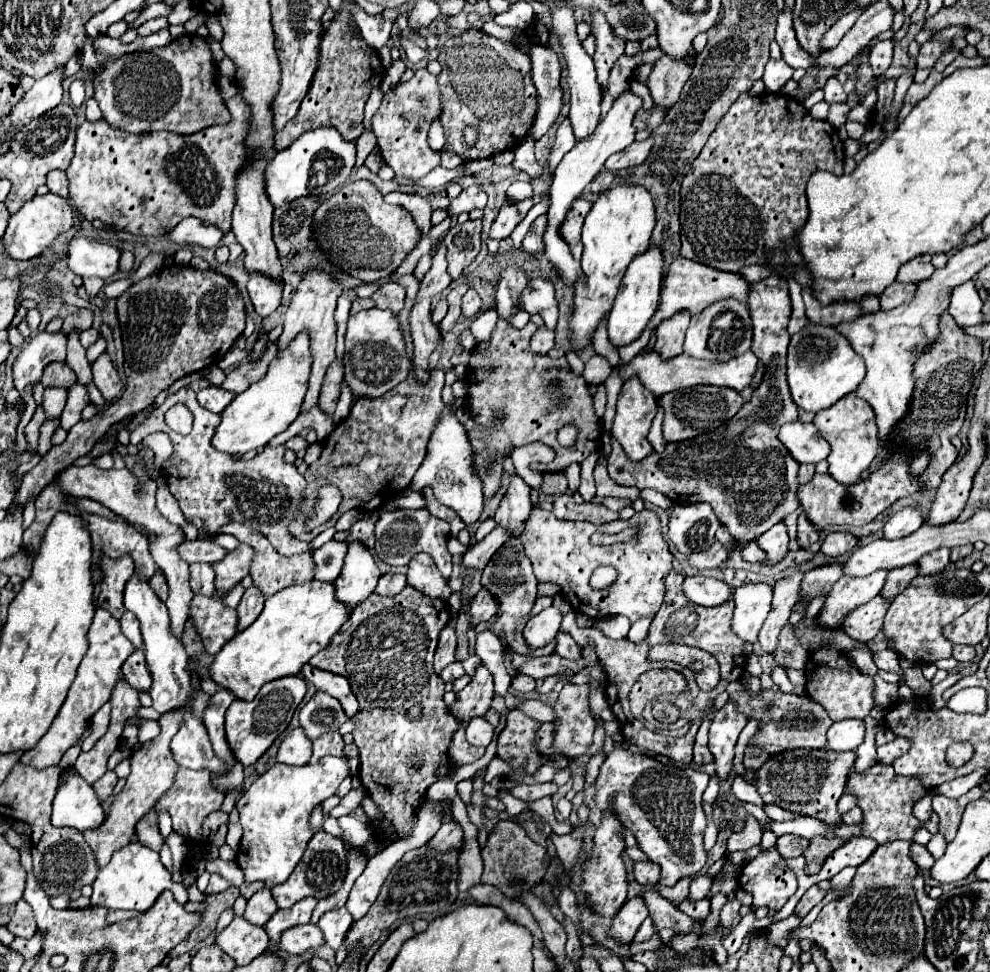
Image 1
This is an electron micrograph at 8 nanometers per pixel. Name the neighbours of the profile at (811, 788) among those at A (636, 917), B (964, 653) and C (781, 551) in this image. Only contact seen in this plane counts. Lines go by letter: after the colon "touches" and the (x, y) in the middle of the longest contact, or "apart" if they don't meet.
A: apart
B: apart
C: apart

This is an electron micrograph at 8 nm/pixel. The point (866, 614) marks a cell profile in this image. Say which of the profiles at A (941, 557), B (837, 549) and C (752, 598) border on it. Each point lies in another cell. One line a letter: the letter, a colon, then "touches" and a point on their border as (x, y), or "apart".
A: apart
B: apart
C: apart

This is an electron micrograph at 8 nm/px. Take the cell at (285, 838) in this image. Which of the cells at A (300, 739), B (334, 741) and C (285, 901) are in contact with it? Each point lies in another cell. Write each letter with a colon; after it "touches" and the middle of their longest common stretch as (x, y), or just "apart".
A: touches (292, 764)
B: touches (327, 755)
C: touches (296, 864)

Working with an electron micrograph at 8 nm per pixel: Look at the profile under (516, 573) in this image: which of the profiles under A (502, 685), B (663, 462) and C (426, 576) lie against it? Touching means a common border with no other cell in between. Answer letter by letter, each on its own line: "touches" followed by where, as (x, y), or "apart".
A: touches (492, 633)
B: apart
C: apart

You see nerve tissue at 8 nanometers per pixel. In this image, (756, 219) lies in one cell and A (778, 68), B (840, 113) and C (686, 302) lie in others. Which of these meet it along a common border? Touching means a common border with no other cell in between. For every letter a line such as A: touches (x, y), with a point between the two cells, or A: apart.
A: touches (773, 93)
B: touches (830, 124)
C: touches (707, 265)

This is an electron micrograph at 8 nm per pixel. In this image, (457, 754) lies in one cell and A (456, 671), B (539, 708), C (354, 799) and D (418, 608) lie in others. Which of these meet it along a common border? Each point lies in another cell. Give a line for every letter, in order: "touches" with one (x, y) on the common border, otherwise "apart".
A: apart
B: apart
C: apart
D: touches (451, 741)

